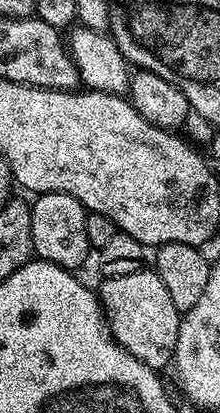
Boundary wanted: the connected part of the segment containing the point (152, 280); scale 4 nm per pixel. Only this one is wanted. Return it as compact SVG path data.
M145 267L134 271L134 275L105 277L99 283L98 296L112 338L130 351L134 359L146 363L146 367L157 371L164 371L167 365L169 368L176 356L182 310L174 307L162 279L151 268Z

